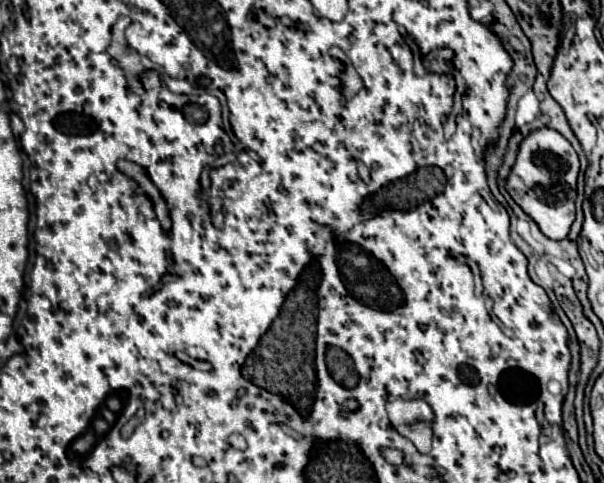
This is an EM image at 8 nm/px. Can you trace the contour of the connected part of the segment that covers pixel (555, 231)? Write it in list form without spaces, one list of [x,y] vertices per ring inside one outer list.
[[[541,128],[521,142],[517,162],[507,180],[507,190],[513,200],[537,222],[547,238],[561,240],[569,236],[569,228],[575,220],[577,176],[579,158],[569,140],[557,130]]]

